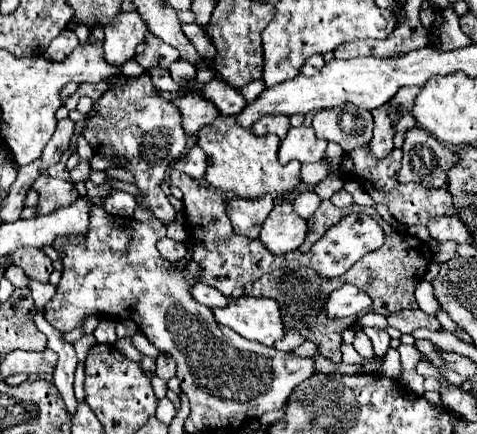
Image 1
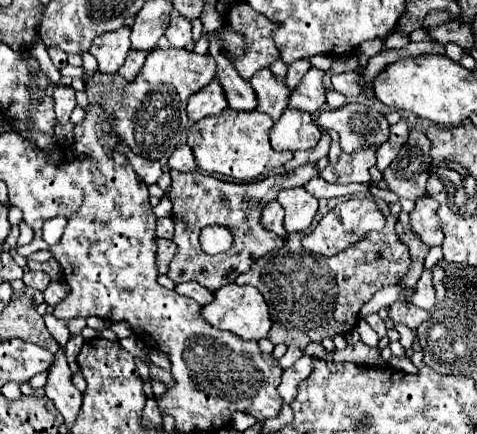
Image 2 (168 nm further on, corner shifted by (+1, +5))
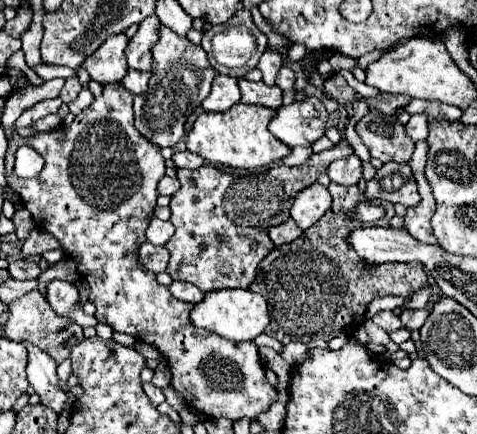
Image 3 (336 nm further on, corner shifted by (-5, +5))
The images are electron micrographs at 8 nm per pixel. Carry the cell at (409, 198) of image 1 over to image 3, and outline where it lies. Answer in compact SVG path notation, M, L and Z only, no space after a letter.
M412 115L410 121L406 123L406 135L412 141L426 139L428 137L428 119L426 119L426 115Z

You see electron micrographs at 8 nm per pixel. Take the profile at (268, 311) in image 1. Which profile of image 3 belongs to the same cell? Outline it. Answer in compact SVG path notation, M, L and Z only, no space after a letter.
M220 289L206 293L204 301L194 305L190 319L194 321L196 327L218 333L224 339L252 341L268 327L270 313L268 313L268 303L260 293L254 293L250 289Z

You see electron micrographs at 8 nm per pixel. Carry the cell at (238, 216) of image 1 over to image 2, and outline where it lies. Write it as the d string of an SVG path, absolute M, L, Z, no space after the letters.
M270 203L262 211L262 225L266 229L274 231L280 237L286 237L286 229L284 229L284 209L278 203Z

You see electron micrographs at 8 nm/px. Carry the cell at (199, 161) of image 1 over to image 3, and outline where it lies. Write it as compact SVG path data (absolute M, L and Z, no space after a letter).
M178 151L178 153L172 155L172 161L174 161L174 165L176 165L178 169L180 169L180 167L184 167L184 169L198 169L198 167L204 165L204 159L198 157L198 155L192 153L192 151Z

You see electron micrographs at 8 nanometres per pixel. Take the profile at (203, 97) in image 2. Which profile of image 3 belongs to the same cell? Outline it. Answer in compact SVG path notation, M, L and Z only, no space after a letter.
M216 75L212 81L212 91L210 95L202 101L204 111L228 111L232 105L240 101L240 89L238 89L238 79L228 77L228 75Z

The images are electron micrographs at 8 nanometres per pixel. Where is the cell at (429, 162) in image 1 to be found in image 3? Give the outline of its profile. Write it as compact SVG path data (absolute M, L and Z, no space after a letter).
M394 161L386 163L382 169L378 169L376 177L366 183L364 193L368 199L402 203L406 207L418 205L420 201L418 185L414 181L410 163L404 163L404 165L398 165Z

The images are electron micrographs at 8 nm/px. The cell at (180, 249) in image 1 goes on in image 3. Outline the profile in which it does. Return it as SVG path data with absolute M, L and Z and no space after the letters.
M144 243L140 247L140 253L138 253L142 265L146 265L146 269L154 271L154 273L162 273L166 271L166 265L168 265L168 259L170 259L170 251L162 245L152 245L152 243Z

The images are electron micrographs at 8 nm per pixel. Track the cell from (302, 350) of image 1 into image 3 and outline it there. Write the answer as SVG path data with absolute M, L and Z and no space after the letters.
M262 333L258 337L256 337L256 339L254 339L254 342L256 343L256 345L258 345L258 347L270 347L275 351L278 351L279 353L283 350L283 344L281 342L274 339L273 337L266 335L265 333Z

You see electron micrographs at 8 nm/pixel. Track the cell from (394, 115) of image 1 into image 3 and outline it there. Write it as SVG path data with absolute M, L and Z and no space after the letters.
M356 153L344 157L344 159L336 159L330 163L330 167L326 169L328 177L338 183L338 185L356 185L362 179L362 161Z

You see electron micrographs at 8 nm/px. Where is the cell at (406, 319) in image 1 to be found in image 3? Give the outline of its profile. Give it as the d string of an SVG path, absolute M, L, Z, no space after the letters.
M404 309L402 315L400 315L402 325L404 325L406 329L410 329L410 331L420 329L420 327L424 325L426 317L428 317L428 309Z

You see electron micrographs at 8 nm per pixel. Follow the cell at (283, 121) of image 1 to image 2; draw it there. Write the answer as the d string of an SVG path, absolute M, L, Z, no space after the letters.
M270 67L268 69L260 69L260 73L256 73L250 79L250 85L254 87L256 95L258 95L258 111L268 113L274 121L280 119L282 111L288 107L288 97L290 91L284 83L276 81L276 77L272 77Z

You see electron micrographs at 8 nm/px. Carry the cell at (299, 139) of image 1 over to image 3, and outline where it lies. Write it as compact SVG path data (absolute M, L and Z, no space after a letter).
M306 97L304 101L294 101L288 107L278 107L276 117L270 121L268 129L270 133L286 143L288 147L310 147L314 141L318 141L324 131L326 131L326 121L328 121L328 111L324 107L324 103L318 97Z

